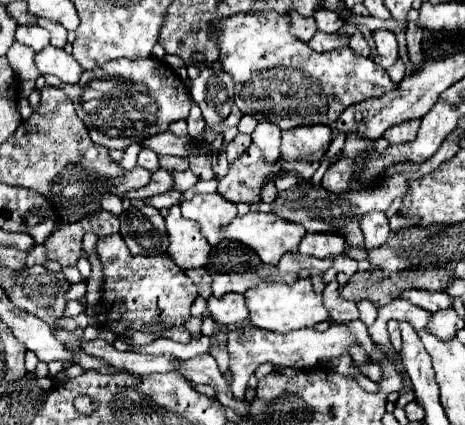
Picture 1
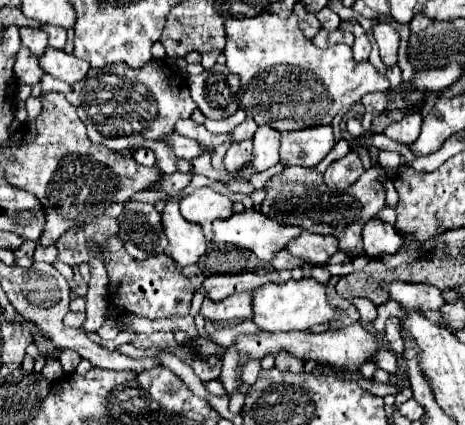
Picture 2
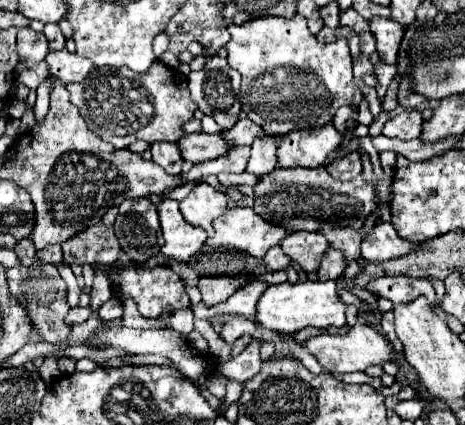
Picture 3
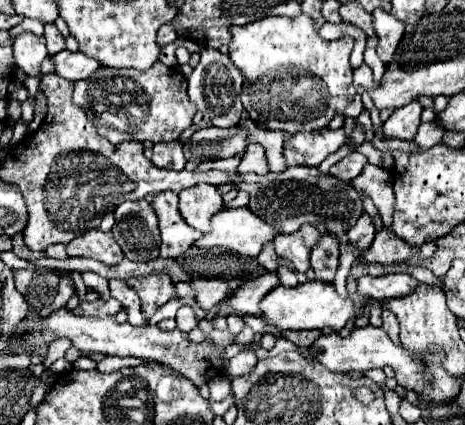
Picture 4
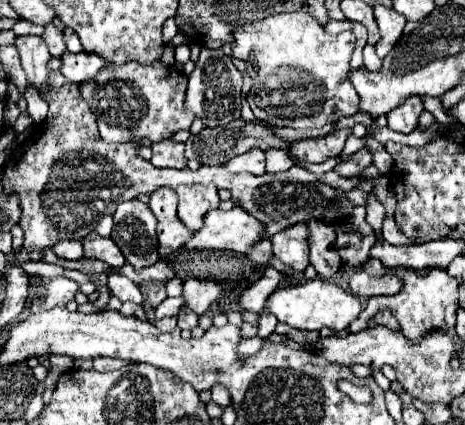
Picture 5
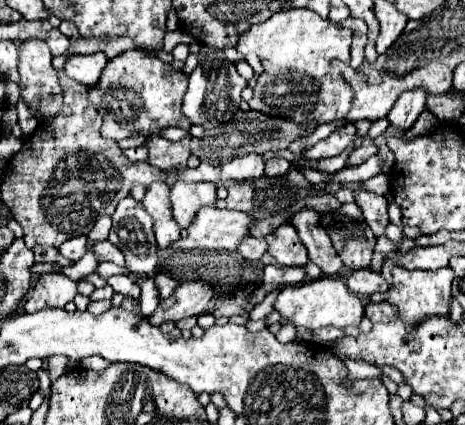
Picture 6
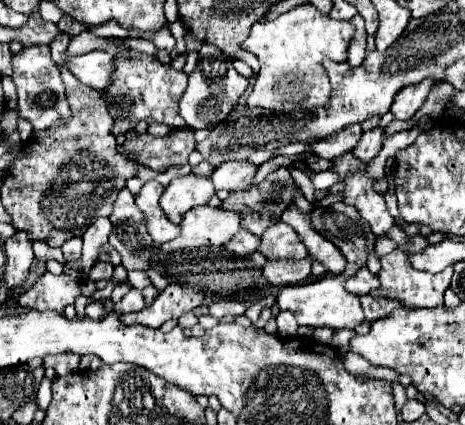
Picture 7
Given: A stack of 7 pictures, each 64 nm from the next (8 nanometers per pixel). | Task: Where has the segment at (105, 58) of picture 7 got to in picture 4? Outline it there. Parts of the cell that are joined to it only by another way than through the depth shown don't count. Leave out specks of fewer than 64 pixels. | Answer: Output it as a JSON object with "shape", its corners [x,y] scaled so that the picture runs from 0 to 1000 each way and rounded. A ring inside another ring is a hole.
{"shape":[[[133,118],[116,132],[116,151],[120,151],[120,169],[142,184],[142,188],[176,188],[198,179],[198,169],[206,169],[206,160],[215,160],[211,141],[198,141],[194,132],[181,132],[176,122],[151,122],[151,118]]]}

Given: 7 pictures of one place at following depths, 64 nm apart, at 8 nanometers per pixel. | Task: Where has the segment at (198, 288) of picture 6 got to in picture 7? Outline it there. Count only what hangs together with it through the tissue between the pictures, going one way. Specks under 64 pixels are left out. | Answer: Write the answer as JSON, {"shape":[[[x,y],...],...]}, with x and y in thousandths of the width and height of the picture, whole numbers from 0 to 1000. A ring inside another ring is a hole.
{"shape":[[[361,668],[340,696],[327,706],[323,720],[297,734],[271,734],[258,744],[262,762],[301,762],[318,772],[344,772],[366,748],[387,748],[391,739],[409,734],[413,725],[430,720],[439,706],[434,682],[413,673],[383,673]]]}

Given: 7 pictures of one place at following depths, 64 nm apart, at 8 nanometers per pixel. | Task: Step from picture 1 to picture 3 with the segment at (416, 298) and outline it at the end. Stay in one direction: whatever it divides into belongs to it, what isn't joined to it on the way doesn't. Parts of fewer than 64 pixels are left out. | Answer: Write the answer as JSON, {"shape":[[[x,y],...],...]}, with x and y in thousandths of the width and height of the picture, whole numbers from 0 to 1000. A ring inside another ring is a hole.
{"shape":[[[817,649],[817,654],[800,654],[787,668],[787,682],[813,701],[843,706],[847,715],[882,711],[903,692],[920,696],[920,706],[929,706],[929,711],[942,711],[929,668],[912,654],[886,659],[882,649]]]}

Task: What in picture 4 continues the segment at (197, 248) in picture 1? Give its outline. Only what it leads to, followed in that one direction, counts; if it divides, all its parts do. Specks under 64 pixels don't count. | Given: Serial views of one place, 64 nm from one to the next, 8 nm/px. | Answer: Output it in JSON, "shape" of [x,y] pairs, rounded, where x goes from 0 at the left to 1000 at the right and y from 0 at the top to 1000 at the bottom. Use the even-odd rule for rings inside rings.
{"shape":[[[344,452],[327,471],[327,489],[340,508],[340,532],[344,532],[344,555],[348,555],[348,579],[344,579],[348,607],[391,602],[413,579],[413,569],[434,555],[430,546],[396,527],[383,499],[378,471],[383,461],[374,452]]]}

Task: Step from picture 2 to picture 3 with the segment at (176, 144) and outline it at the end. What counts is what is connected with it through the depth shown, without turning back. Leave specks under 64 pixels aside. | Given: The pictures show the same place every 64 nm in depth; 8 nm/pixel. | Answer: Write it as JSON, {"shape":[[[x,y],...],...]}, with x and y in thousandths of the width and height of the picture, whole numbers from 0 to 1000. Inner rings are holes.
{"shape":[[[439,311],[396,315],[383,329],[383,344],[387,344],[391,372],[409,376],[417,386],[473,372],[473,367],[482,367],[508,348],[508,339],[477,325],[477,311],[465,311],[465,315],[439,315]]]}

